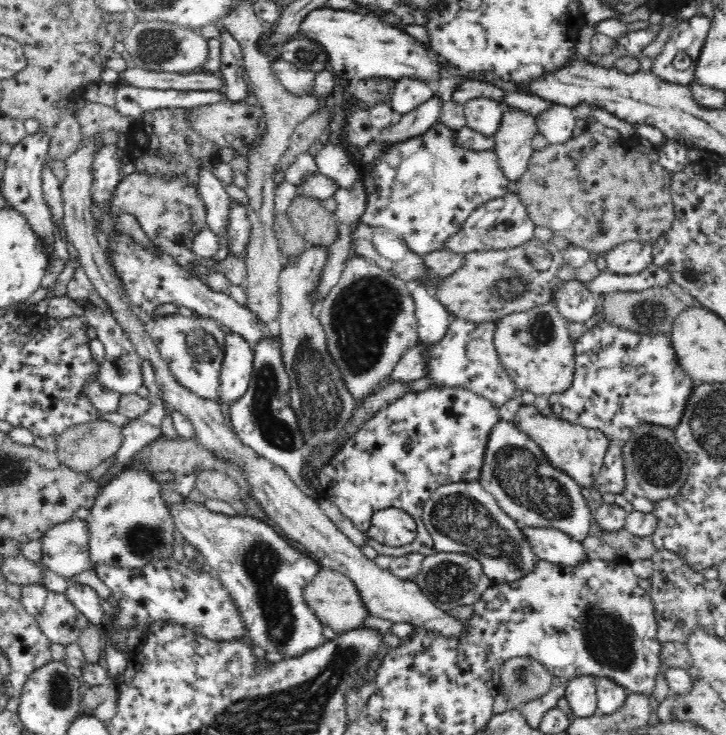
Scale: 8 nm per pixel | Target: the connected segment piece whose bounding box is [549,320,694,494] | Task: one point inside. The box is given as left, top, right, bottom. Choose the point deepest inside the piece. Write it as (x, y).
(621, 379)

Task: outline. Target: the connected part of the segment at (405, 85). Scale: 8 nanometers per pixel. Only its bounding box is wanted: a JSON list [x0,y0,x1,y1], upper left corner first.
[388,79,434,116]

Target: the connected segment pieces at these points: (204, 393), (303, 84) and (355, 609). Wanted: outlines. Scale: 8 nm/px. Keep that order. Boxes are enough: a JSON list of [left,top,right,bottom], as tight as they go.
[[149,311,227,400],[271,58,315,97],[303,567,369,631]]

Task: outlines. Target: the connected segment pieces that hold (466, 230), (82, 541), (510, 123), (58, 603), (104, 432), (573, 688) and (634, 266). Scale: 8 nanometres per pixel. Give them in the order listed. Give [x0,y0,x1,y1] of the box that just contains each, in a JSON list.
[[443,191,535,254],[40,517,92,580],[493,106,538,182],[36,588,93,647],[55,419,122,474],[563,676,597,718],[604,241,653,275]]

